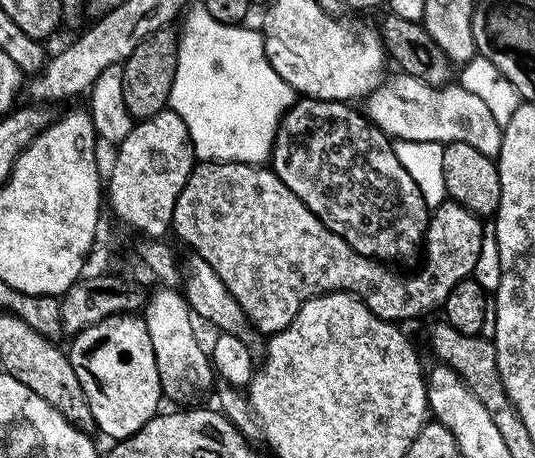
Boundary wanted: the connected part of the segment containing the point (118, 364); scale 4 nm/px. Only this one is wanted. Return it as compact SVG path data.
M140 315L108 316L70 340L73 341L67 344L67 355L79 377L79 386L83 386L83 394L87 394L96 431L110 436L113 442L125 440L158 415L163 401L159 366L155 366L155 350Z

